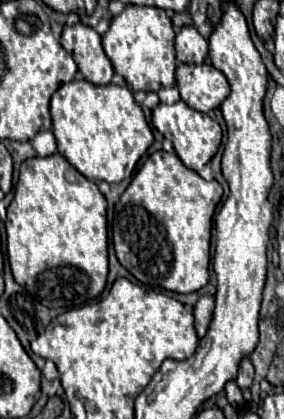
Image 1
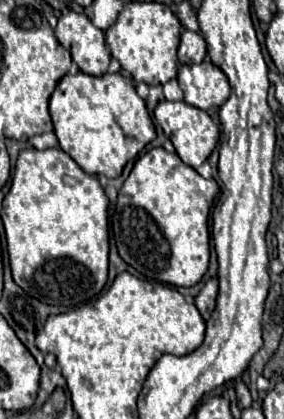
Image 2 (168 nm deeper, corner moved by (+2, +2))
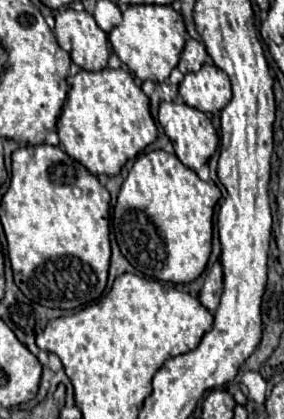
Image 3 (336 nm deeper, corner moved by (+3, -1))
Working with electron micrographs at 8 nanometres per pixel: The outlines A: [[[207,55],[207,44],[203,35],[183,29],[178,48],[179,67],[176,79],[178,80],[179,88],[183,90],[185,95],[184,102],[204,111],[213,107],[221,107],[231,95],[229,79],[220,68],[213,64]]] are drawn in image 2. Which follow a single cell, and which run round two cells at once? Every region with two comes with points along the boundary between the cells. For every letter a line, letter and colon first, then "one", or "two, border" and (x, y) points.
A: two, border (206, 55), (198, 63), (186, 63), (179, 66)

